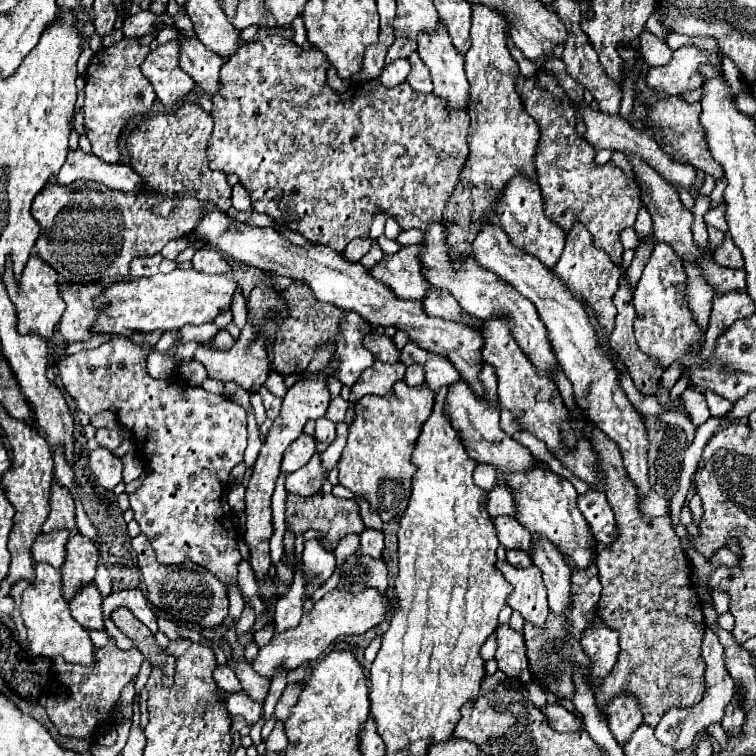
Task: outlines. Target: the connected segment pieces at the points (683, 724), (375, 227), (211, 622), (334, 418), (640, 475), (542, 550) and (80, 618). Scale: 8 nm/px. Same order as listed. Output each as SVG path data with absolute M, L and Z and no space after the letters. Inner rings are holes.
M708 627L706 633L704 633L704 641L702 641L702 657L708 665L708 671L706 671L706 693L704 693L704 699L692 707L692 709L670 709L662 721L656 725L656 739L662 743L662 745L668 745L672 747L674 751L684 751L688 749L688 745L692 745L694 737L698 731L706 729L710 723L714 721L720 721L722 715L724 715L724 707L728 705L728 701L732 699L732 695L736 693L736 683L732 681L732 677L728 675L726 667L724 667L724 647L720 645L718 637L714 635L714 631Z
M379 211L372 220L372 225L370 228L369 237L371 239L377 239L379 236L383 235L385 223L388 219L388 216L382 211Z
M142 533L132 539L132 547L136 551L138 567L142 571L142 577L148 589L148 601L166 619L174 623L194 623L204 629L214 629L226 619L228 591L224 585L220 585L220 581L216 581L216 577L212 577L212 573L208 573L206 569L196 569L196 565L192 563L184 563L176 567L160 565L152 555L150 541Z
M340 396L330 400L326 411L326 419L330 419L332 423L344 422L346 419L346 409L349 407L349 402L344 401Z
M484 225L484 229L478 233L478 237L472 243L474 249L474 259L488 271L494 271L498 277L502 277L506 283L510 283L520 295L530 299L548 331L548 341L552 343L554 357L558 365L562 367L564 375L572 381L574 385L574 395L576 403L580 409L586 411L588 419L594 421L610 439L614 439L620 447L624 467L632 481L638 487L638 493L644 495L650 491L648 485L648 465L646 465L646 451L648 451L648 435L646 435L646 425L644 417L630 405L626 399L620 383L618 383L618 373L614 365L610 363L600 349L596 349L596 333L594 327L588 321L588 315L580 301L574 297L568 297L564 289L560 289L560 281L556 281L556 273L548 273L536 257L528 257L528 253L520 253L516 249L506 233L498 225Z
M532 535L532 563L542 571L544 585L548 589L548 603L554 613L570 613L570 585L568 585L568 565L560 561L558 549L548 541L548 537Z
M94 583L86 585L76 597L68 601L70 615L84 627L84 629L104 629L102 621L102 595Z

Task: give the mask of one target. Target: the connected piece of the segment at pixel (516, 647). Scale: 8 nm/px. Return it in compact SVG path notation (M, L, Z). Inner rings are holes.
M508 623L498 625L496 629L496 661L498 669L508 677L520 679L522 683L530 683L532 675L528 669L528 659L524 653L524 637L520 631L514 631Z

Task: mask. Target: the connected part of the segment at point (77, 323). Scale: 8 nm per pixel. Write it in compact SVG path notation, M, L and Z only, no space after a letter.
M58 277L60 295L66 301L66 313L60 321L60 333L68 343L88 341L88 325L92 325L92 317L96 317L96 309L92 309L92 301L96 293L102 293L102 287L92 283L68 283Z

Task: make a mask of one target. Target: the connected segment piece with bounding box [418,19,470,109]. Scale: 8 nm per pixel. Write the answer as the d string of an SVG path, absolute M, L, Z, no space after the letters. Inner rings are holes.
M442 19L434 27L434 31L420 33L420 37L418 37L418 55L424 61L424 65L430 69L432 83L434 83L434 93L438 97L446 97L450 109L464 109L468 105L468 93L470 93L470 85L468 85L466 73L464 73L464 55L454 49L452 39L450 39L448 29L442 23Z

